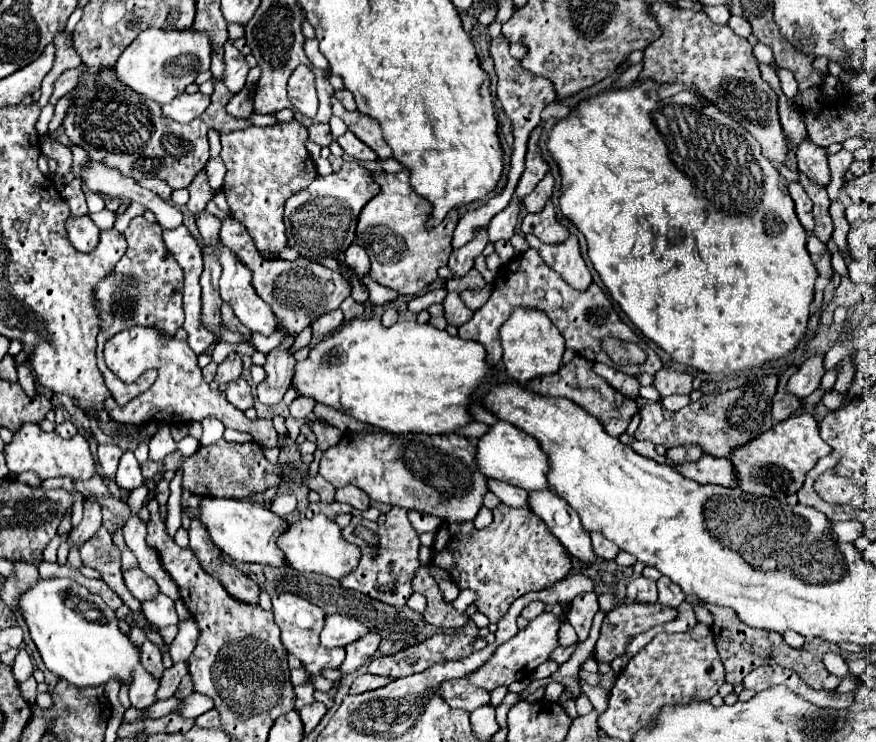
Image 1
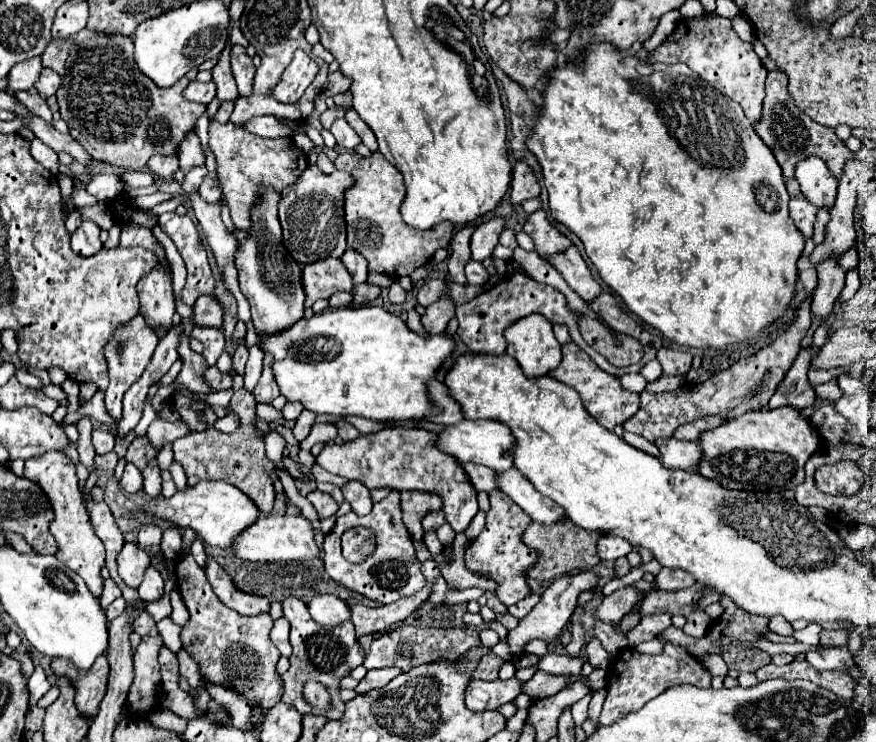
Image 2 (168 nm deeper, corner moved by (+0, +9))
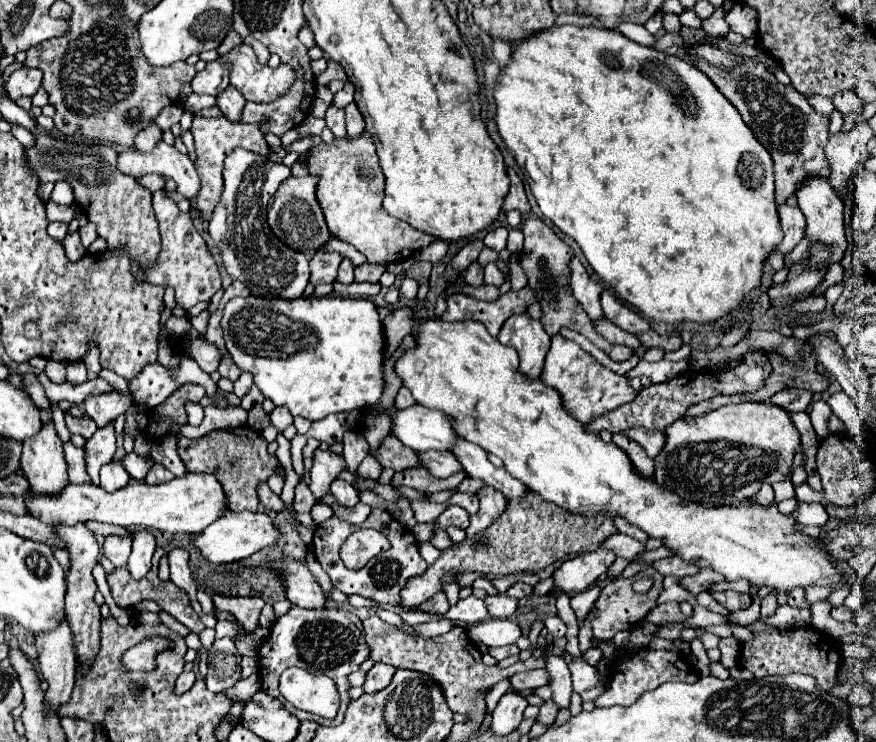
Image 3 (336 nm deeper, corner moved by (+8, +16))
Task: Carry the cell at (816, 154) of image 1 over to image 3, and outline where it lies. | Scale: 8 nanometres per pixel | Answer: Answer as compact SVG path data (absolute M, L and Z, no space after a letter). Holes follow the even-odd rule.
M809 176L807 180L801 182L801 186L797 188L795 196L797 196L797 202L799 202L801 212L807 218L807 230L805 230L805 234L809 236L809 242L811 244L815 244L815 242L829 244L829 248L821 248L821 246L811 248L813 254L811 254L809 266L811 268L817 268L817 264L821 264L821 262L831 264L831 262L841 260L843 258L843 252L845 252L845 246L847 246L845 228L843 228L843 202L833 192L833 188L829 186L829 182L823 176Z

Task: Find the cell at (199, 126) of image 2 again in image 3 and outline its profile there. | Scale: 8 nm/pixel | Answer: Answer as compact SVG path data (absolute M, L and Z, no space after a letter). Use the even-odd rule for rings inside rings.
M191 94L191 96L187 96L187 98L185 98L185 102L181 104L181 108L183 108L185 112L187 112L187 110L195 112L195 110L201 110L203 108L208 108L216 105L216 98L213 98L213 96L203 96L203 94Z

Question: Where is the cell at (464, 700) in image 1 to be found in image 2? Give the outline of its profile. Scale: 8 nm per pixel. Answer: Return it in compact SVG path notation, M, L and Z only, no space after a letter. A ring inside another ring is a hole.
M495 679L495 681L471 681L465 691L465 705L471 711L497 709L509 701L513 701L521 693L523 681L519 679Z

